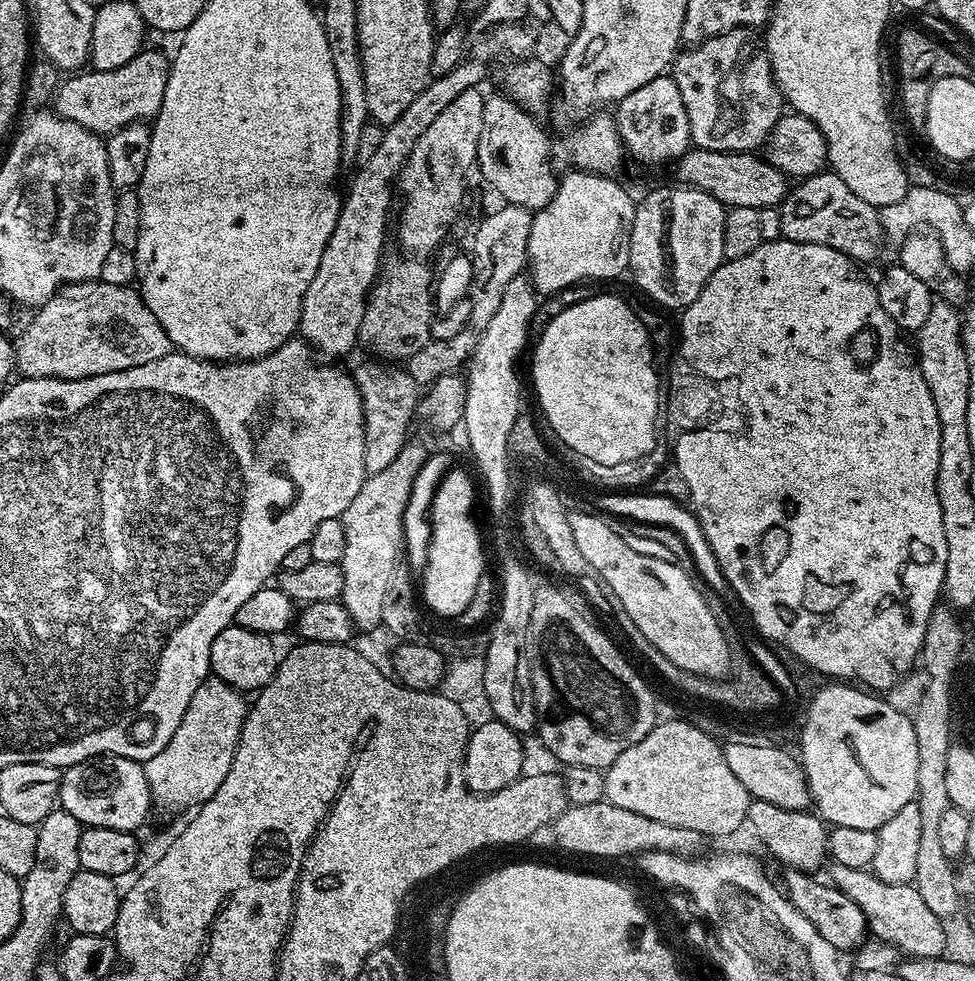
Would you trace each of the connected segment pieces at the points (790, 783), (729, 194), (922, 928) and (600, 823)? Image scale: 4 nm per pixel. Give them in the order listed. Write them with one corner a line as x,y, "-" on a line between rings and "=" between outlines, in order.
742,742
724,744
726,766
746,786
752,800
770,802
773,806
782,806
782,810
805,811
812,804
812,791
808,788
808,779
804,768
788,748
774,746
742,746
=
693,147
675,161
676,176
681,185
708,192
728,208
775,208
784,201
790,187
789,177
780,172
763,155
751,152
715,152
=
832,864
830,882
846,898
850,898
862,910
868,922
868,931
874,937
893,944
898,951
904,952
908,958
934,958
944,956
946,936
943,934
942,922
935,917
934,910
922,902
922,894
918,894
915,883
895,884
882,882
875,872
866,868
851,868
=
602,799
590,802
590,806
569,806
554,822
556,844
576,856
632,856
641,852
677,852
680,856
695,853
706,838
698,830
686,830
670,826
666,822
654,822
634,810
622,810
622,806
609,804

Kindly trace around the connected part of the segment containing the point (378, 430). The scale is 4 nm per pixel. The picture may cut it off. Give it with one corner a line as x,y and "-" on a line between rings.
392,362
376,363
360,364
354,371
364,411
364,471
368,474
386,470
398,458
398,450
409,439
412,416
414,420
418,412
418,385
411,374

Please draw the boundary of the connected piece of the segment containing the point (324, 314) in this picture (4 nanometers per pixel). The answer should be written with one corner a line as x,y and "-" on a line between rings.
469,55
454,66
448,74
431,79
428,85
398,114
393,124
387,125
382,134
382,143
378,151
355,169
356,177
352,180
348,192
343,193
338,222
326,250
322,250
322,262
318,262
318,271
314,274
302,302
299,335
321,357
344,356
352,347
357,347
359,326
362,324
363,312
366,310
369,292
375,284
381,270
382,257
380,247
384,244
384,230
388,224
388,206
394,194
394,183
397,181
410,150
418,144
418,138
426,134
426,126
458,98
468,88
483,85
484,60
480,56

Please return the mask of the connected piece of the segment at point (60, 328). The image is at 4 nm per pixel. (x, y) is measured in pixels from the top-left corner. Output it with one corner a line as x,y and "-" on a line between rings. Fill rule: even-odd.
100,279
66,284
35,309
33,316
36,317
25,326
24,333
14,340
14,364
24,378
53,376
77,380
98,374
114,374
118,370
146,366
146,362
158,362
158,358
166,358
166,354
174,351
166,330
162,330
162,322
150,314
139,291
129,285
111,285

